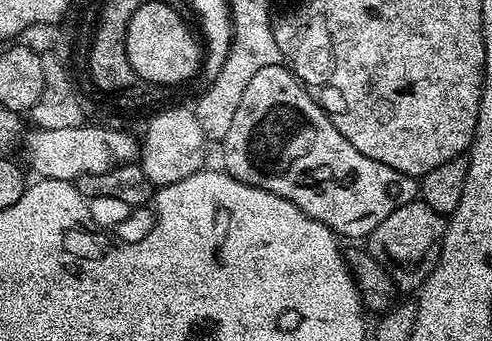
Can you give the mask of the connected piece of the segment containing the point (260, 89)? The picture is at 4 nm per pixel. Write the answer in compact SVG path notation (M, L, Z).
M284 64L264 67L252 76L243 90L243 99L239 99L239 107L235 107L235 116L231 118L231 127L225 136L223 148L224 172L232 175L236 181L259 187L271 195L279 195L295 203L299 211L323 223L341 239L368 238L369 233L375 231L375 227L379 227L387 215L391 215L391 211L399 211L399 207L414 201L419 193L418 178L403 175L387 167L387 163L367 159L363 151L355 151L355 147L351 147L351 143L339 135L328 113L318 107L308 88Z

